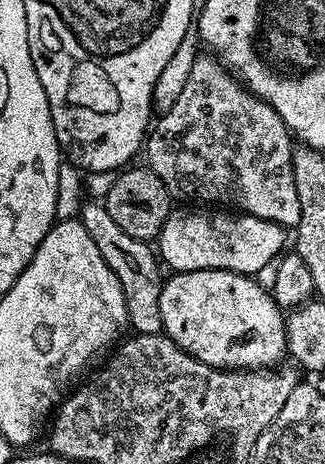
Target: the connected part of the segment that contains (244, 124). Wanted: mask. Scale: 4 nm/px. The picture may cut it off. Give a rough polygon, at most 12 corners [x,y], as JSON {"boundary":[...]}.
{"boundary":[[202,54],[145,163],[175,201],[294,230],[290,129]]}

